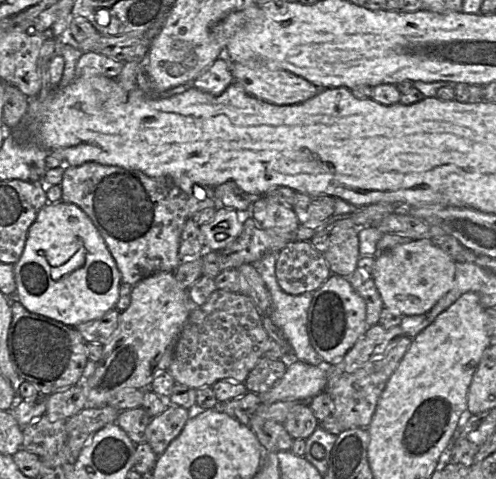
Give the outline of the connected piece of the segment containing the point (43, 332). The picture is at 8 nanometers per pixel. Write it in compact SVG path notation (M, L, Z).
M18 300L12 301L12 321L8 332L8 350L18 376L45 395L80 383L89 360L87 342L76 327L28 311Z

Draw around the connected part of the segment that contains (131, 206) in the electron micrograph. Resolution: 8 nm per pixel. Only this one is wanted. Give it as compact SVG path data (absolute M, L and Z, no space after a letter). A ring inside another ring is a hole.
M85 162L78 166L65 166L60 186L62 190L61 201L78 206L91 219L95 227L98 229L121 273L121 283L125 283L133 287L144 278L147 278L155 273L174 272L181 264L182 261L179 258L179 246L181 234L188 219L187 201L189 196L176 186L170 178L149 177L138 170L128 170L122 167L102 165L96 162Z

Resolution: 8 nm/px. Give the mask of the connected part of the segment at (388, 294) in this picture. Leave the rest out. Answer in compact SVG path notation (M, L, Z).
M411 240L378 253L373 279L384 307L403 316L429 311L453 286L456 262L444 250L428 240Z

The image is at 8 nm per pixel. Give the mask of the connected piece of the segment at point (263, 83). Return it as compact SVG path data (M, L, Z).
M262 62L231 63L235 82L251 96L275 105L294 105L314 97L319 89L283 69L268 69Z

